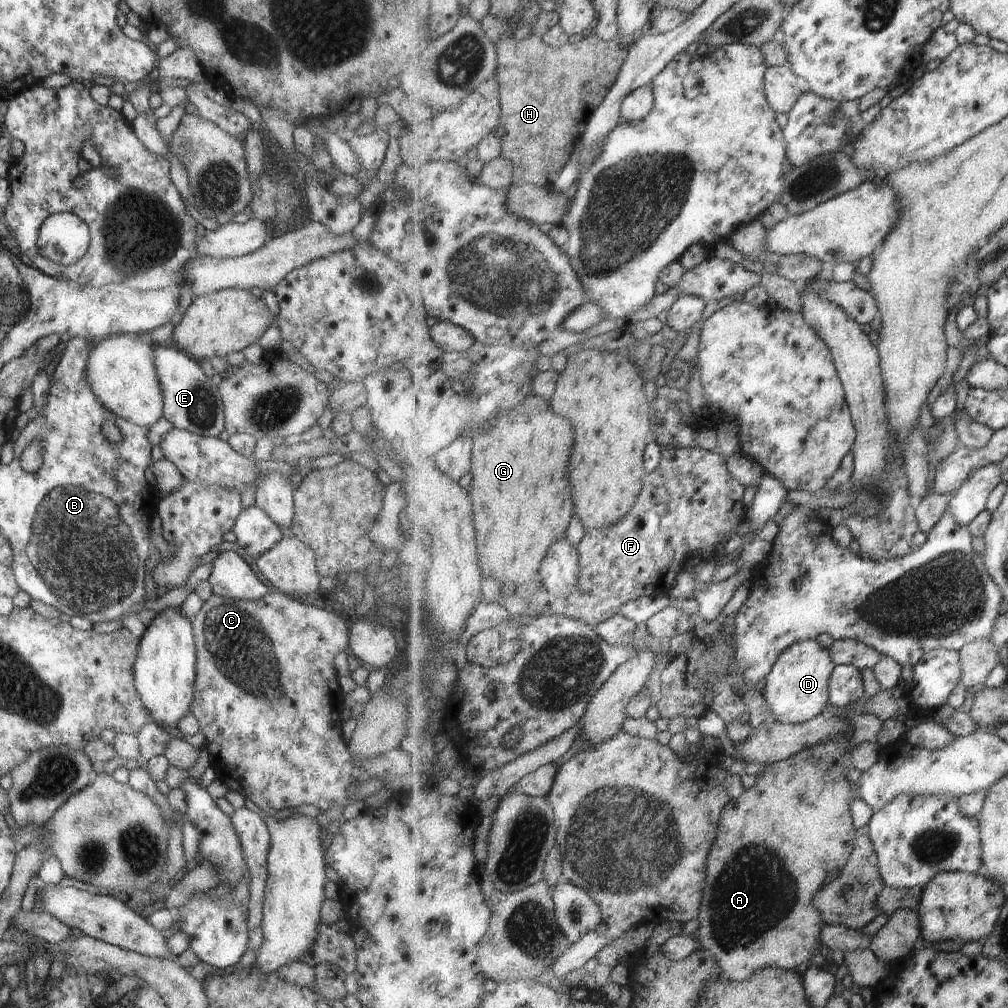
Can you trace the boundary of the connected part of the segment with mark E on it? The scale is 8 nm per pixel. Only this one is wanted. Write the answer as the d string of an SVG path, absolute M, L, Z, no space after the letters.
M163 342L152 347L152 361L162 396L162 416L176 429L199 436L217 437L224 429L224 406L218 385L205 376L198 362L175 344Z

